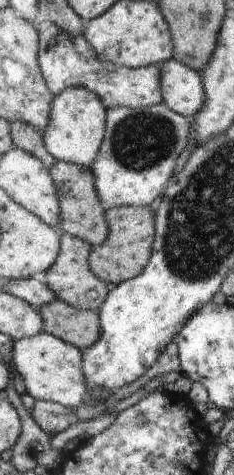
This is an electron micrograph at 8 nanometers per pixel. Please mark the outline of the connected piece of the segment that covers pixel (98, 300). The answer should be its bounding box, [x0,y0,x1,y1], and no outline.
[40,233,110,313]

